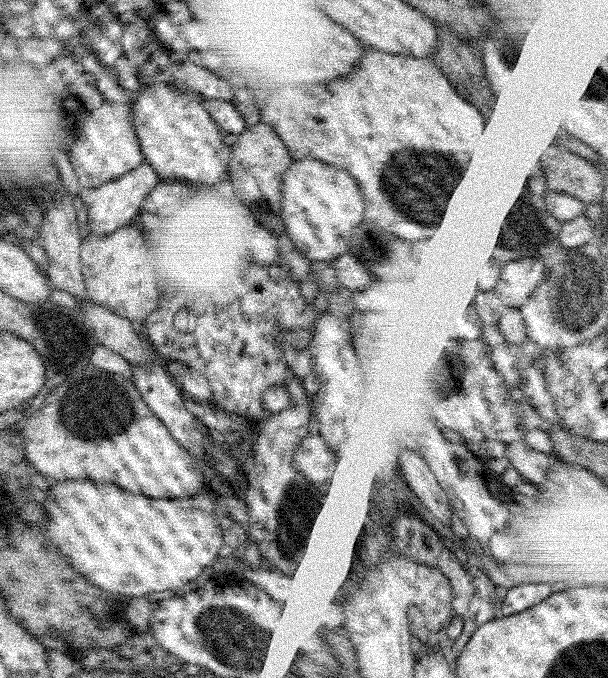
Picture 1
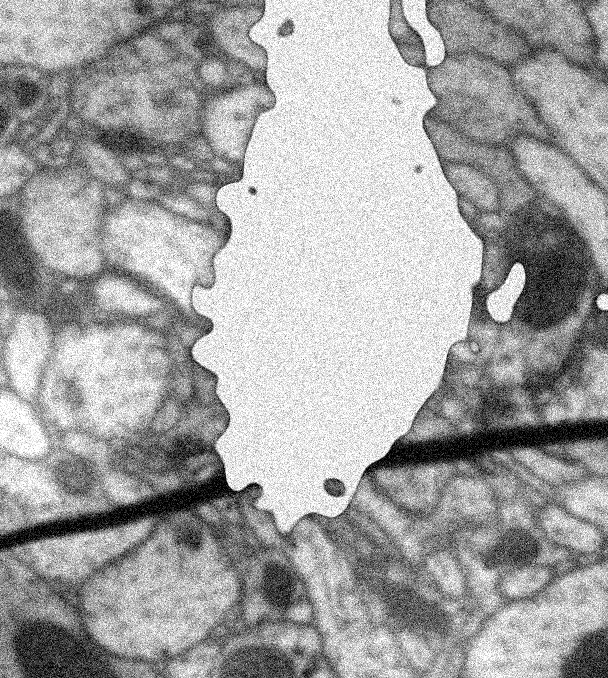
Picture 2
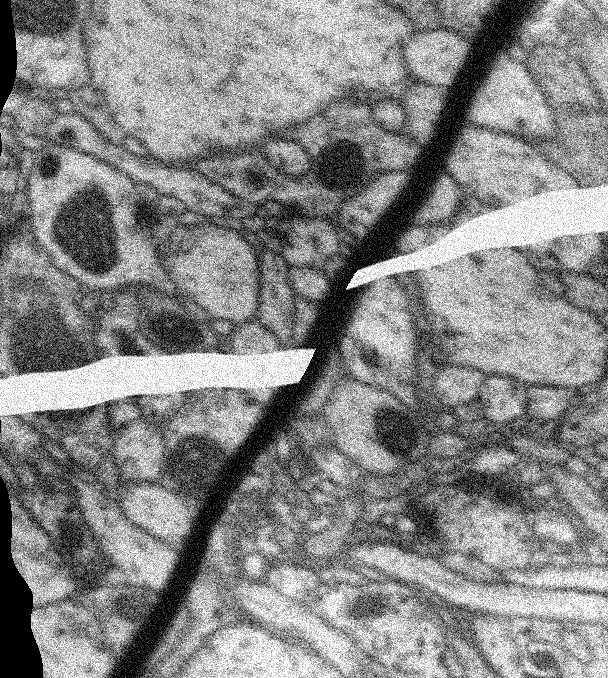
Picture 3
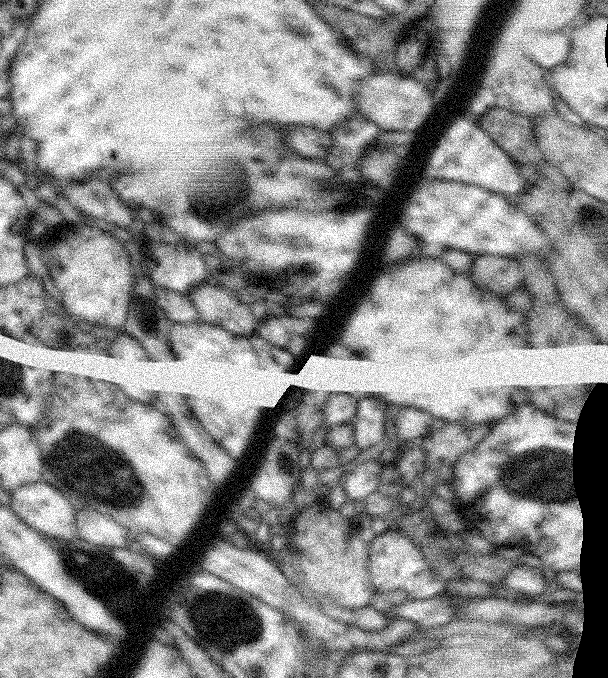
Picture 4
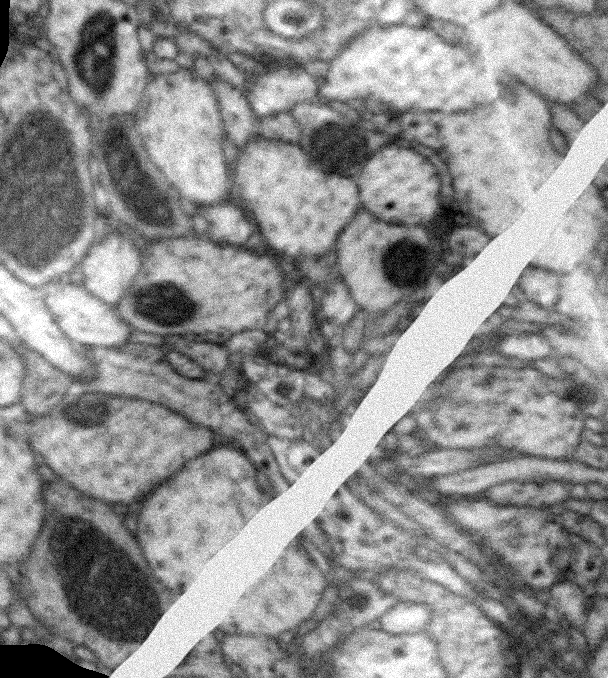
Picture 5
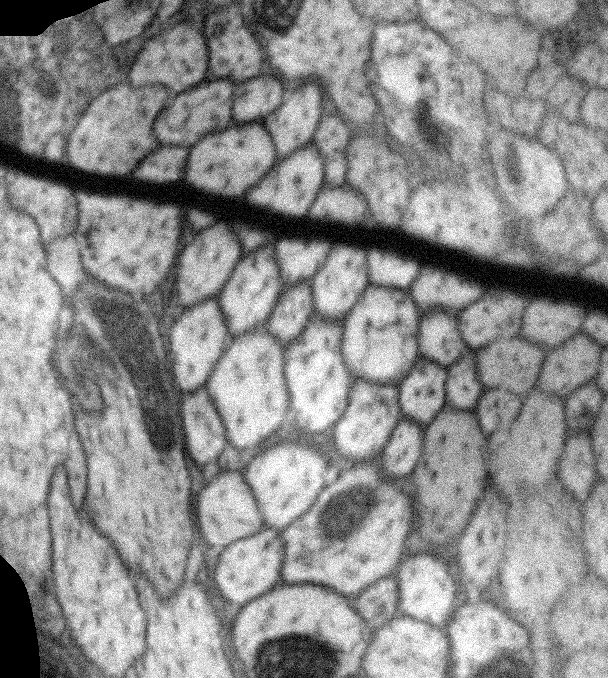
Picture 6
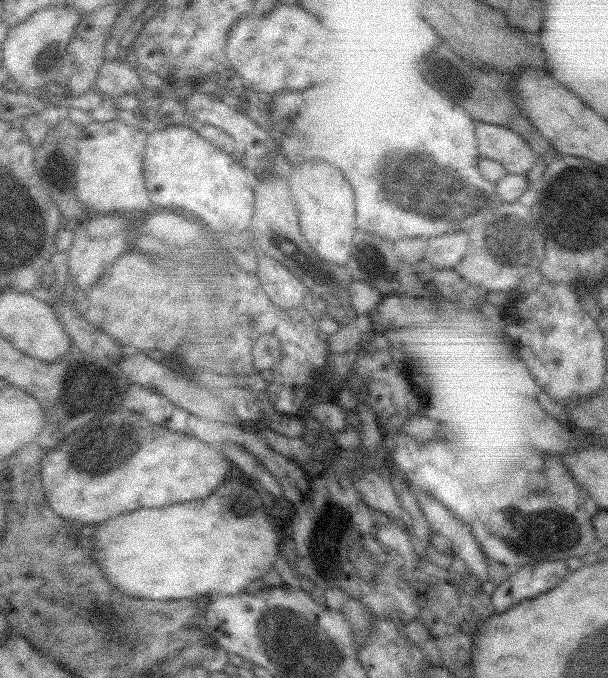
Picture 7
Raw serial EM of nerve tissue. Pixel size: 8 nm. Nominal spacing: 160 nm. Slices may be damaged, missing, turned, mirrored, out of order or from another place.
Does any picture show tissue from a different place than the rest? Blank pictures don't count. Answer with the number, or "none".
6

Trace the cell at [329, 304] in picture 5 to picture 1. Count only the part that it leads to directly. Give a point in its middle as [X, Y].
[252, 241]

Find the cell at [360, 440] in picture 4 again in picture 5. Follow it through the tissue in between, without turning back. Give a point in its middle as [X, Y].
[540, 286]

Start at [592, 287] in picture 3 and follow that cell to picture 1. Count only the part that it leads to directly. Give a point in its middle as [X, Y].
[567, 173]

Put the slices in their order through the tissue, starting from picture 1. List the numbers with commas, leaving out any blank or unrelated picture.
1, 7, 2, 5, 3, 4

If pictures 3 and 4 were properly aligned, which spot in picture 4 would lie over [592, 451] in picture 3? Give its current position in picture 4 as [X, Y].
[445, 476]

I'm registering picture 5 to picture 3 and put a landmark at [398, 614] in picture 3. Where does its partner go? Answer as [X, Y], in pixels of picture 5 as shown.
[383, 519]

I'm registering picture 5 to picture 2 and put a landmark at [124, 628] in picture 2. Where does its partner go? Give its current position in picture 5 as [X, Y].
[164, 545]

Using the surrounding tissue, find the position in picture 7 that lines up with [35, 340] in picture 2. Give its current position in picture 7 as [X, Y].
[89, 275]

